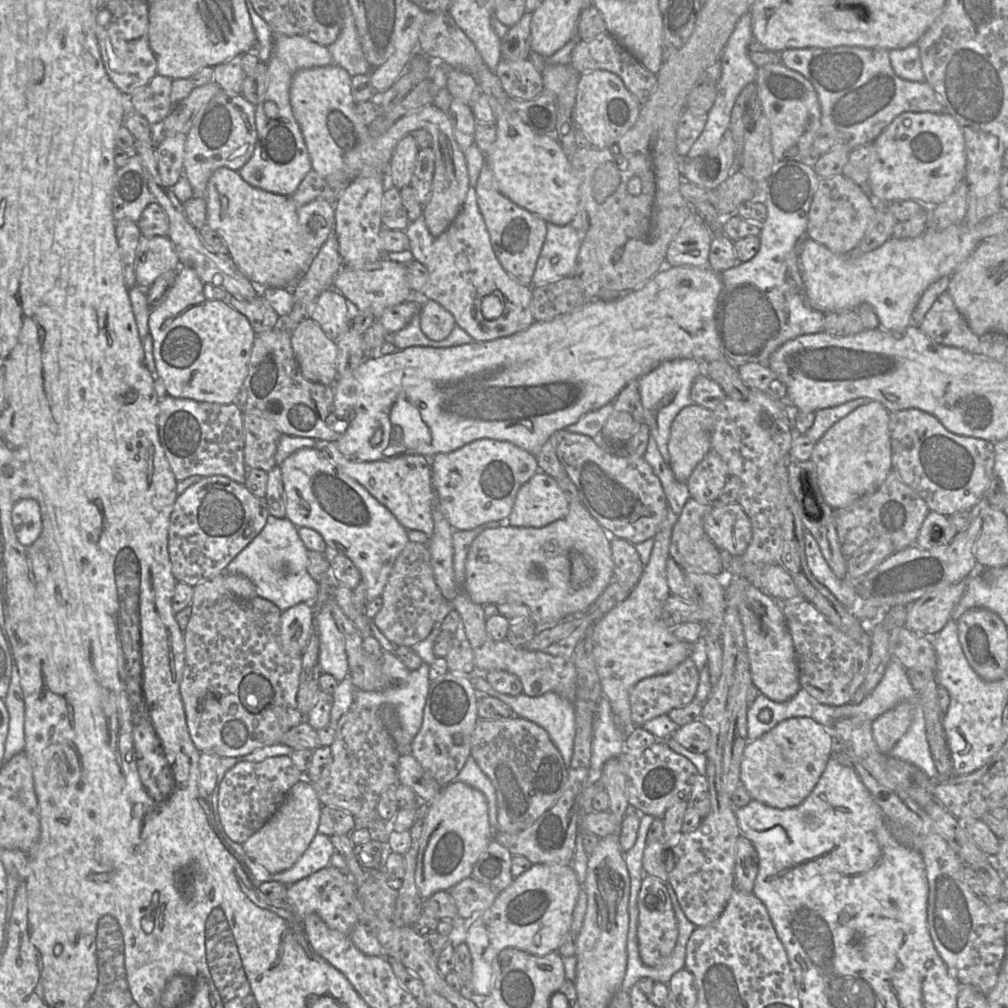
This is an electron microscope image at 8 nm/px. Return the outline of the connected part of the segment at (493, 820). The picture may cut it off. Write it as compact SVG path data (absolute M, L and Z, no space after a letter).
M469 756L465 765L458 773L456 779L457 781L461 781L466 783L479 791L481 791L486 799L488 804L488 816L489 816L489 824L492 830L495 832L498 831L498 819L497 819L497 797L496 790L488 778L488 776L481 770L479 765L476 763L472 756Z

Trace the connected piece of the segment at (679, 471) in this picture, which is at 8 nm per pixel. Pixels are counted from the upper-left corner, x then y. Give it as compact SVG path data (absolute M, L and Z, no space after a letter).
M695 403L683 408L672 422L668 450L675 478L686 482L711 449L713 412Z

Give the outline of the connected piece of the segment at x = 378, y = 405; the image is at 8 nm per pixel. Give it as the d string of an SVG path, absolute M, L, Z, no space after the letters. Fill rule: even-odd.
M664 266L662 270L658 271L640 287L624 293L616 300L603 301L599 298L588 300L584 305L570 313L560 315L549 321L534 321L523 331L491 341L472 342L447 348L408 347L377 358L364 358L349 373L349 376L343 377L337 377L336 341L329 338L310 317L304 319L291 331L291 347L299 371L304 378L311 382L333 387L333 414L337 420L340 419L347 424L346 428L344 425L344 432L339 435L335 445L341 454L351 461L380 461L404 455L423 455L432 458L437 454L450 453L475 440L486 438L510 442L535 456L554 432L574 424L588 412L597 410L608 403L613 403L624 387L658 367L662 362L675 359L695 359L702 362L727 359L720 341L716 321L717 305L722 288L720 274L708 266ZM378 429L382 430L382 440L379 444L372 445L371 439Z

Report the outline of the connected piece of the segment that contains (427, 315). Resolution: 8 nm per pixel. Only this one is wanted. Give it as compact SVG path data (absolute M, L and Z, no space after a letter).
M424 300L420 306L420 328L431 340L441 341L449 336L456 322L452 314L433 300Z

